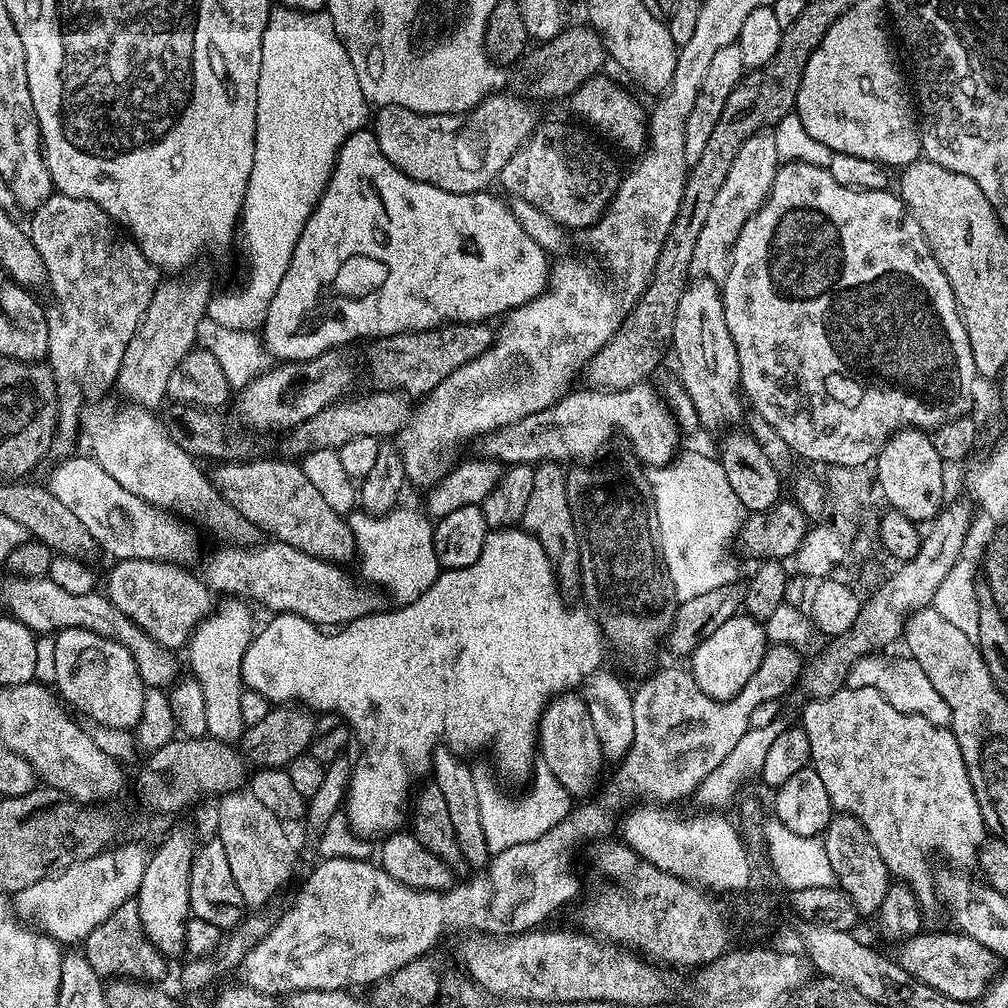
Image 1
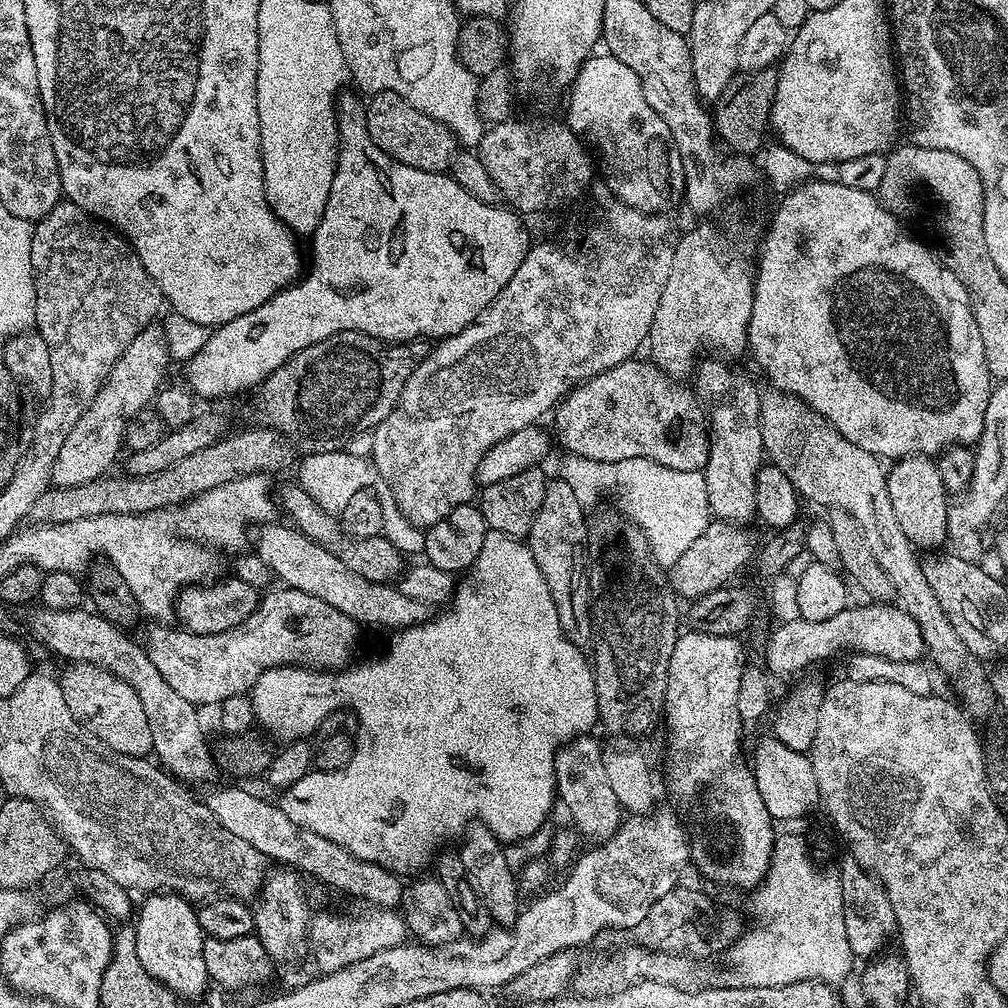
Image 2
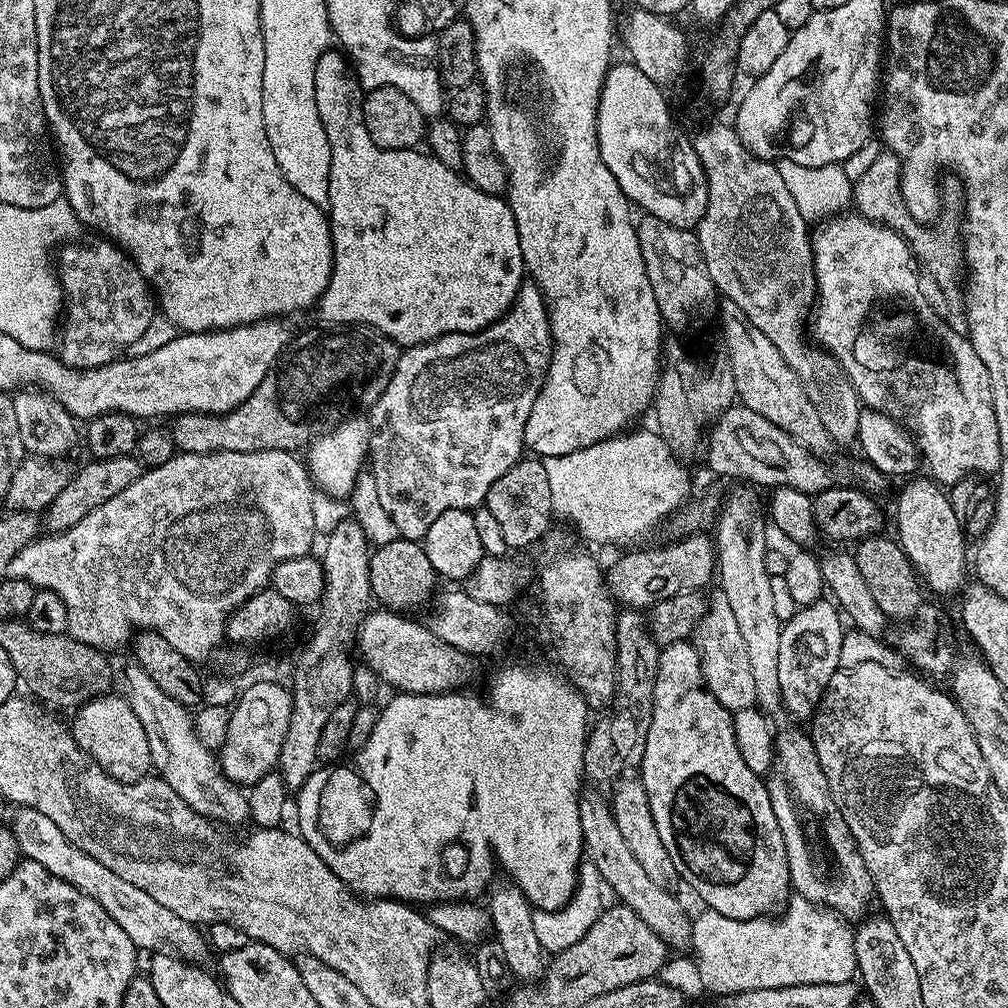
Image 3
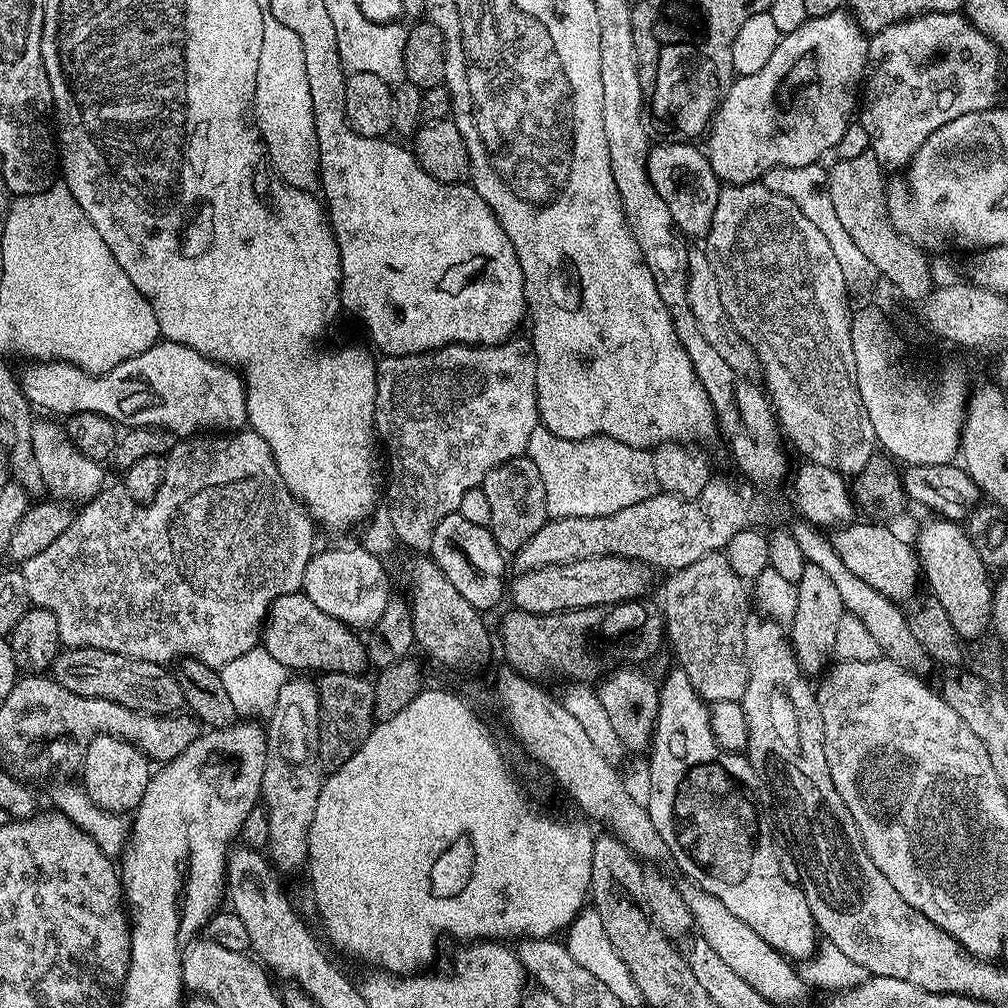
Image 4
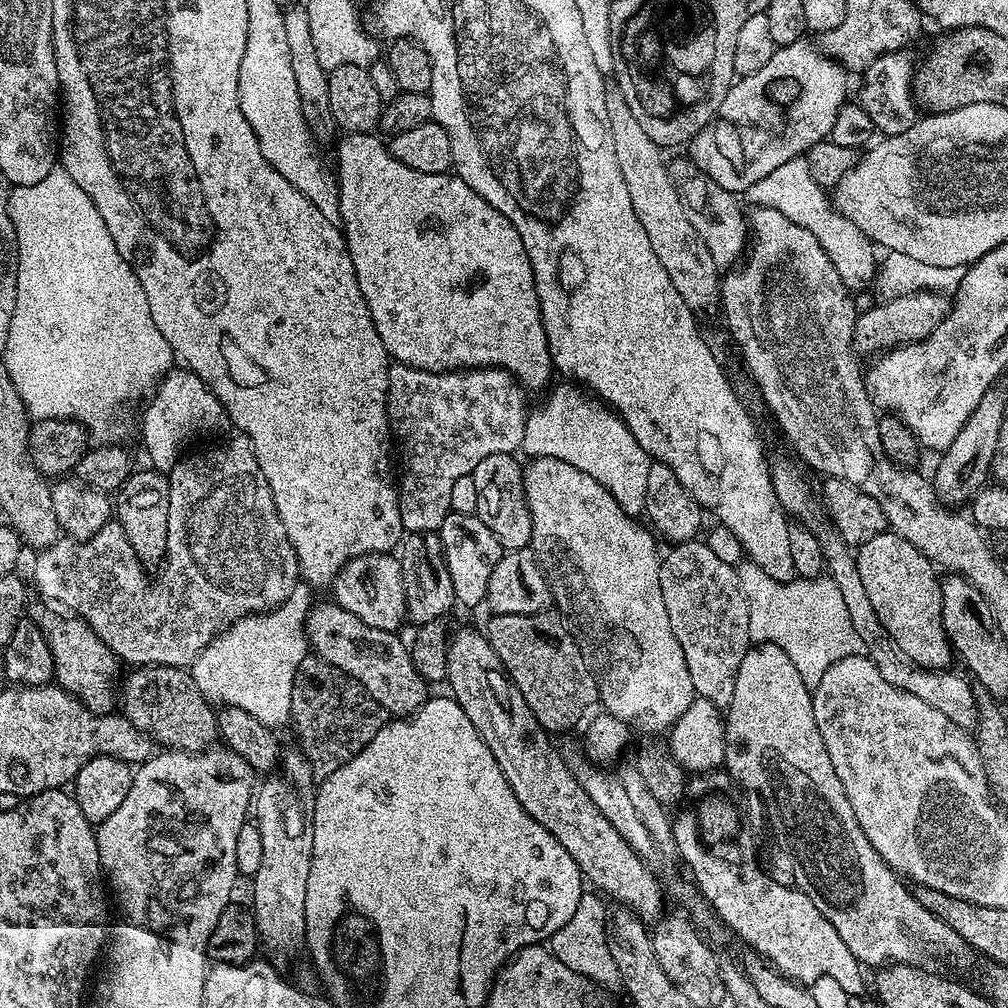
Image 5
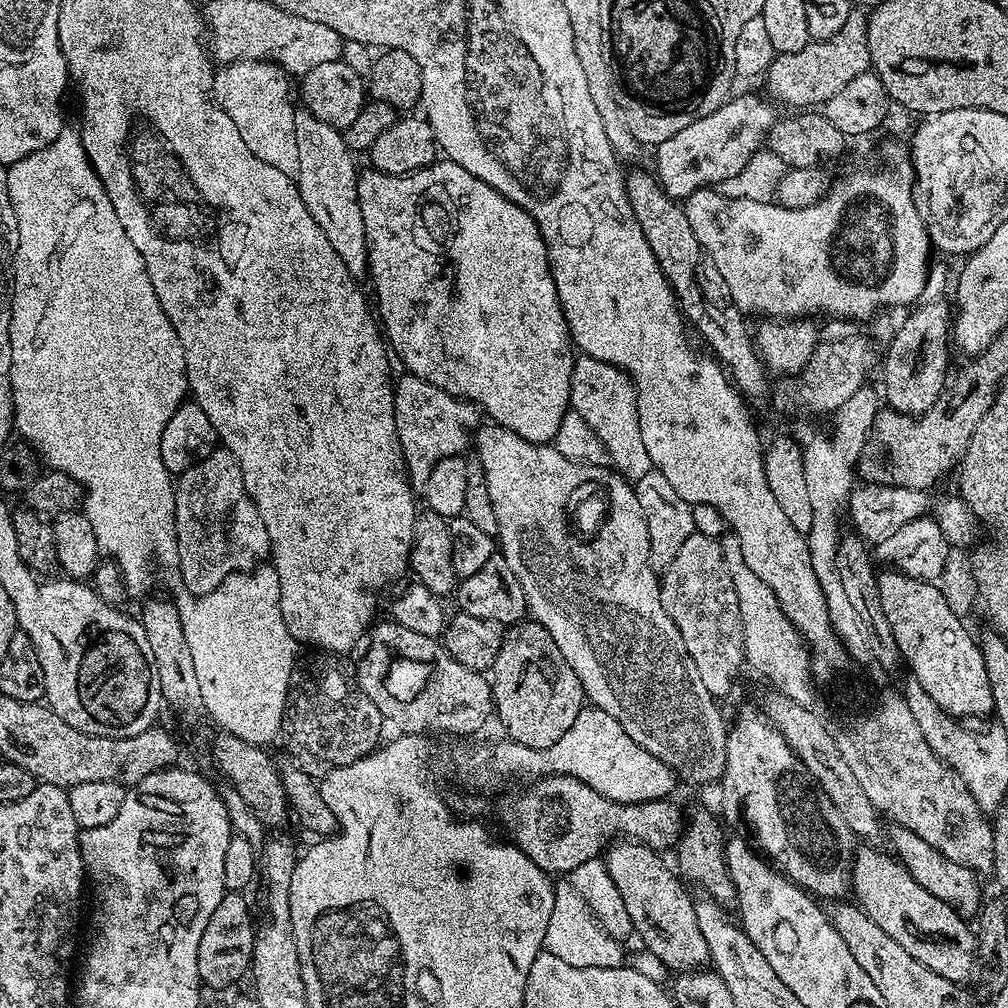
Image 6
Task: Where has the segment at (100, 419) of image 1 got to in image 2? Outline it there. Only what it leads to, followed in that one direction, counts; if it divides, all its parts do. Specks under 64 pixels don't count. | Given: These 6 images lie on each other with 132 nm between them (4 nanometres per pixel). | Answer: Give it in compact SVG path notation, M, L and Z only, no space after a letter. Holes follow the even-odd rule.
M266 522L257 527L254 536L254 552L271 570L283 585L313 594L322 602L334 606L340 613L346 614L359 625L370 624L399 630L413 628L430 616L429 605L400 592L399 587L391 583L374 583L354 573L332 552L325 550L321 544L314 543L295 528L277 522Z

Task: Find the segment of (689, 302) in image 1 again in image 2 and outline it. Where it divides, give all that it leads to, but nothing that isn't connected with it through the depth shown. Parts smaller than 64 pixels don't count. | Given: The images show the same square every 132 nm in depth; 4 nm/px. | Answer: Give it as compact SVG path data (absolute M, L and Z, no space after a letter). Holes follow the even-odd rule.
M704 358L694 369L696 384L694 391L704 405L708 422L708 461L702 469L706 482L706 498L709 513L715 519L727 520L730 524L741 526L751 525L751 520L757 519L754 506L754 482L760 465L765 463L764 443L762 442L762 426L760 425L761 389L752 385L752 380L744 372L731 368L729 361L724 358Z

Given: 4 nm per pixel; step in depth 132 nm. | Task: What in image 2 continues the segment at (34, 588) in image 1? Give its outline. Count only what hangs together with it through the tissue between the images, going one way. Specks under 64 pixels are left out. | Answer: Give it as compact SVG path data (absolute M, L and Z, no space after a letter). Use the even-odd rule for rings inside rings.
M287 586L277 587L263 593L260 604L254 610L254 614L246 618L246 622L230 630L222 630L222 634L199 636L193 632L185 632L179 626L152 626L148 637L142 640L150 662L158 668L158 674L162 674L162 678L170 684L175 693L186 698L186 702L197 706L218 706L231 696L251 693L254 682L258 682L258 678L262 678L262 674L271 668L303 666L317 670L339 670L348 667L353 659L352 651L356 648L356 621L313 594L306 594L302 590Z

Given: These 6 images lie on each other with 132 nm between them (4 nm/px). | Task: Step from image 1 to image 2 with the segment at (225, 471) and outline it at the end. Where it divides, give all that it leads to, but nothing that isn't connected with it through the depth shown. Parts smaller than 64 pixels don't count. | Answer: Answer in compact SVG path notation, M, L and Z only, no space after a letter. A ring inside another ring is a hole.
M299 483L284 484L281 488L279 485L278 508L288 515L286 520L291 527L314 543L321 544L325 550L340 558L350 570L354 570L354 573L362 575L370 582L386 584L395 581L401 575L405 567L405 557L384 535L361 540L346 536L343 528L340 527L339 519L333 513L322 510L322 506L318 506L318 502L314 502L314 498L310 498L310 494L306 494L306 490L301 488Z

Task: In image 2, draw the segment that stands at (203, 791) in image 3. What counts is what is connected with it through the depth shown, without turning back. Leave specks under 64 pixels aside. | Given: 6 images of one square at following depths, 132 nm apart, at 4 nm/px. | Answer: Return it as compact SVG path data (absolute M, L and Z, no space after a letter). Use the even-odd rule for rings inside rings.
M43 606L33 607L32 610L28 616L28 628L33 638L41 640L54 655L61 656L64 662L97 664L134 686L134 694L138 694L142 707L146 709L146 719L150 722L152 752L165 772L189 785L204 784L212 775L217 775L213 749L204 741L204 732L196 717L197 705L186 702L186 698L171 689L137 641L136 645L128 634L110 621L103 620L95 610L84 612L83 607L78 607L55 612Z

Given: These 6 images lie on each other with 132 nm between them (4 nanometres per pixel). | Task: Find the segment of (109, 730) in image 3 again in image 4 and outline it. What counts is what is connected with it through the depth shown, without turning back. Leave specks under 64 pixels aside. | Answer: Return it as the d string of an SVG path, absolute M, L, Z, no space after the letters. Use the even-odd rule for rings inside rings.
M99 736L88 743L88 748L84 751L82 772L83 768L83 791L88 793L88 797L99 808L121 814L135 813L142 802L142 794L146 794L150 779L148 757L143 756L134 746L130 746L130 742L122 742L113 736Z

